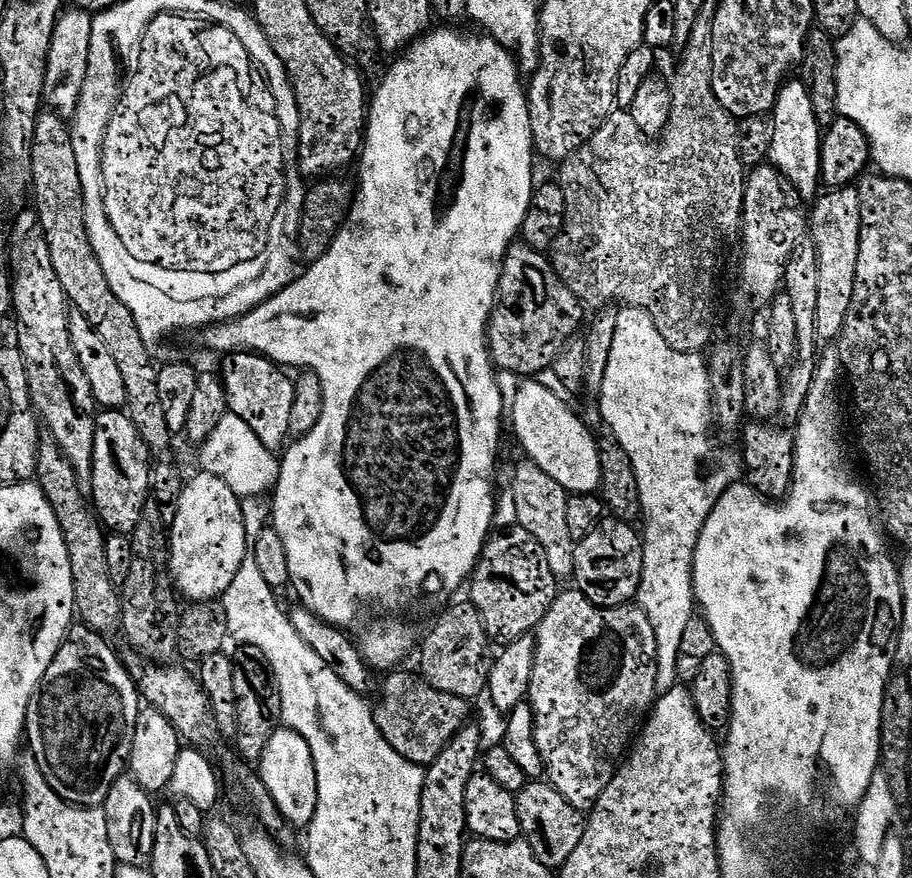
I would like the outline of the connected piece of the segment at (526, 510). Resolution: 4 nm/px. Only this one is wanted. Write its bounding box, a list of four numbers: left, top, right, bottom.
[514,463,575,578]

